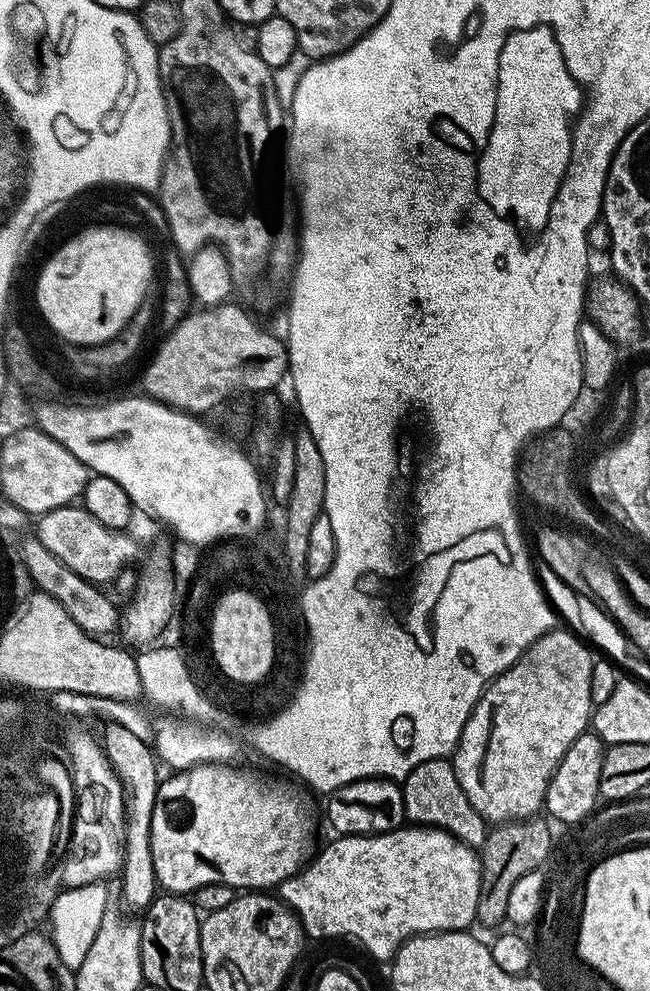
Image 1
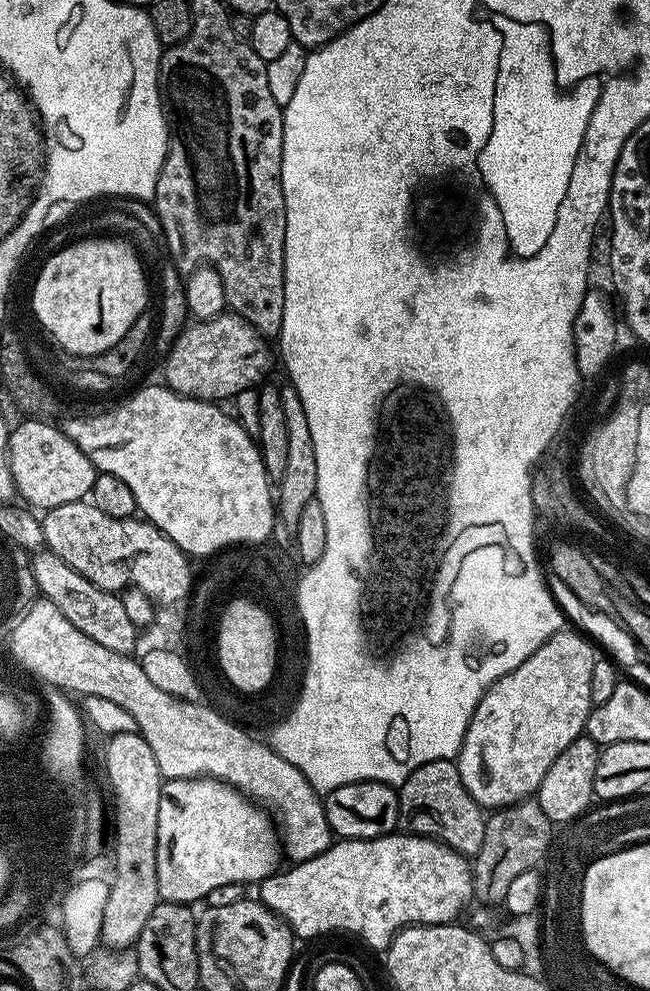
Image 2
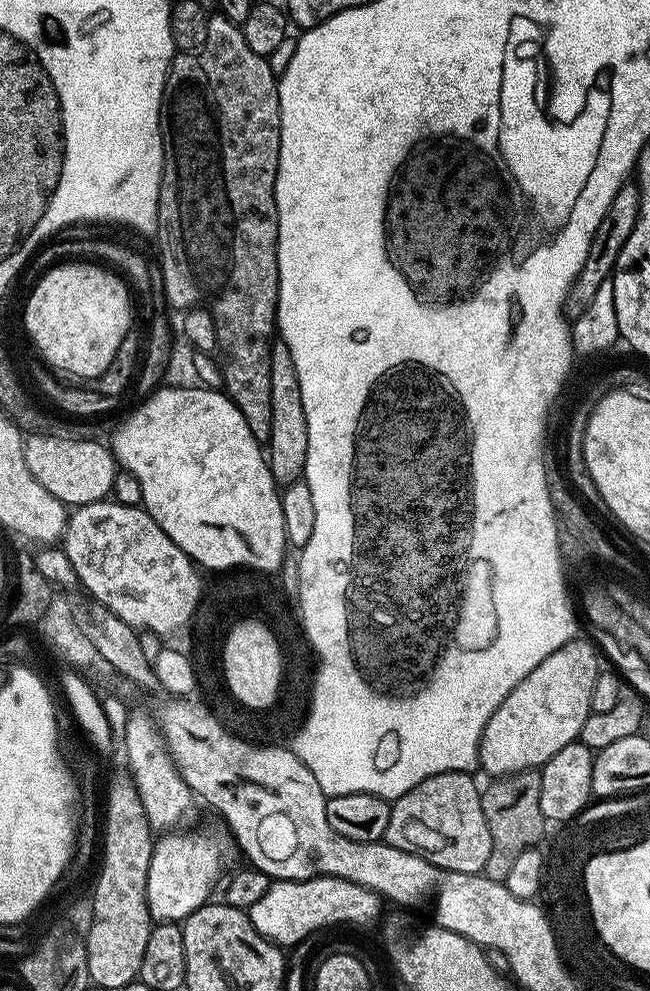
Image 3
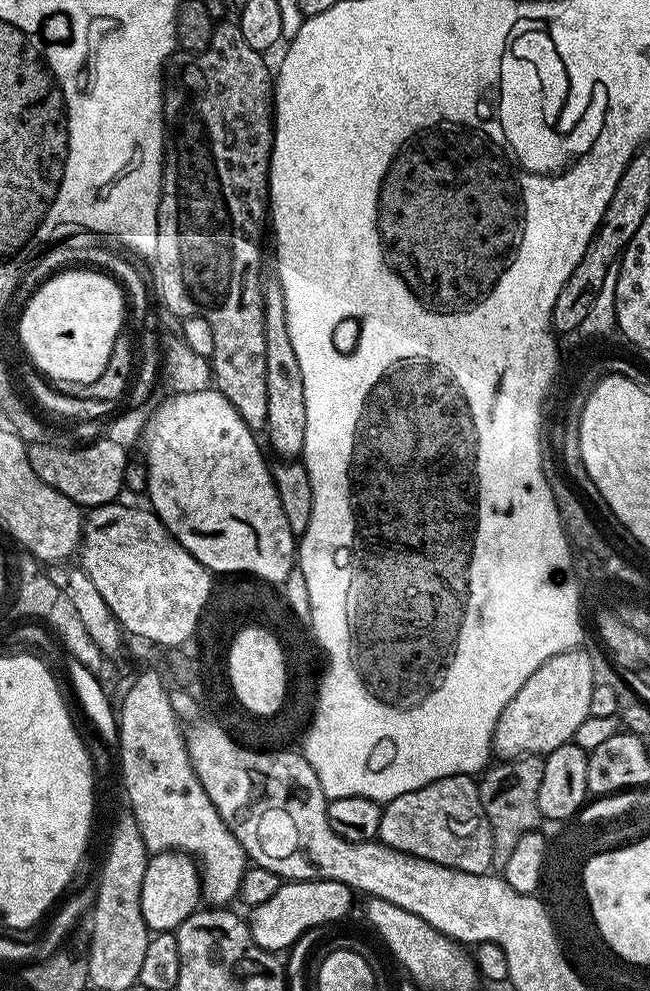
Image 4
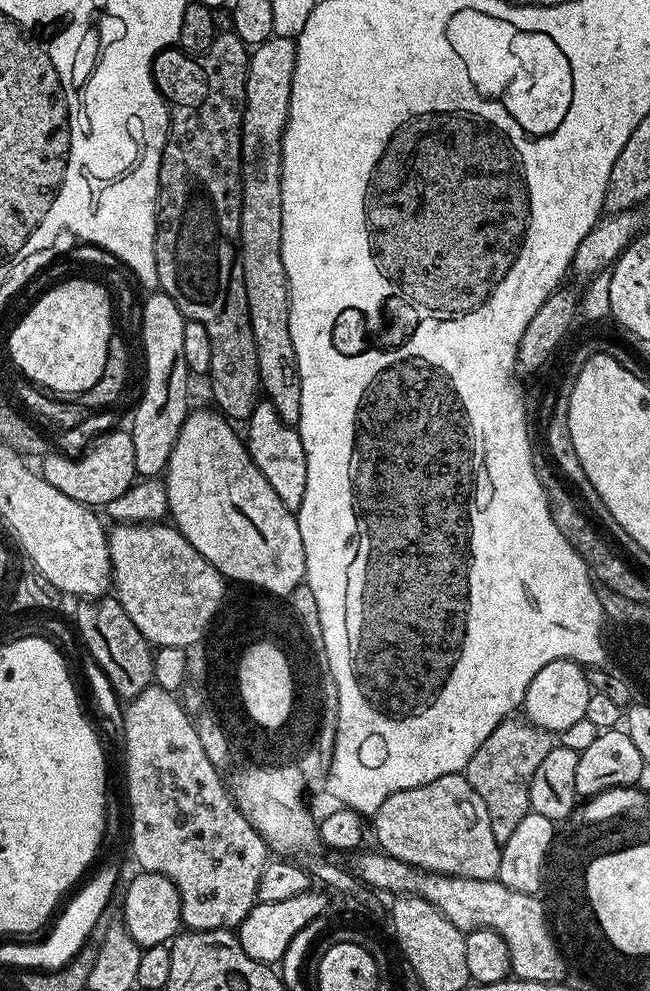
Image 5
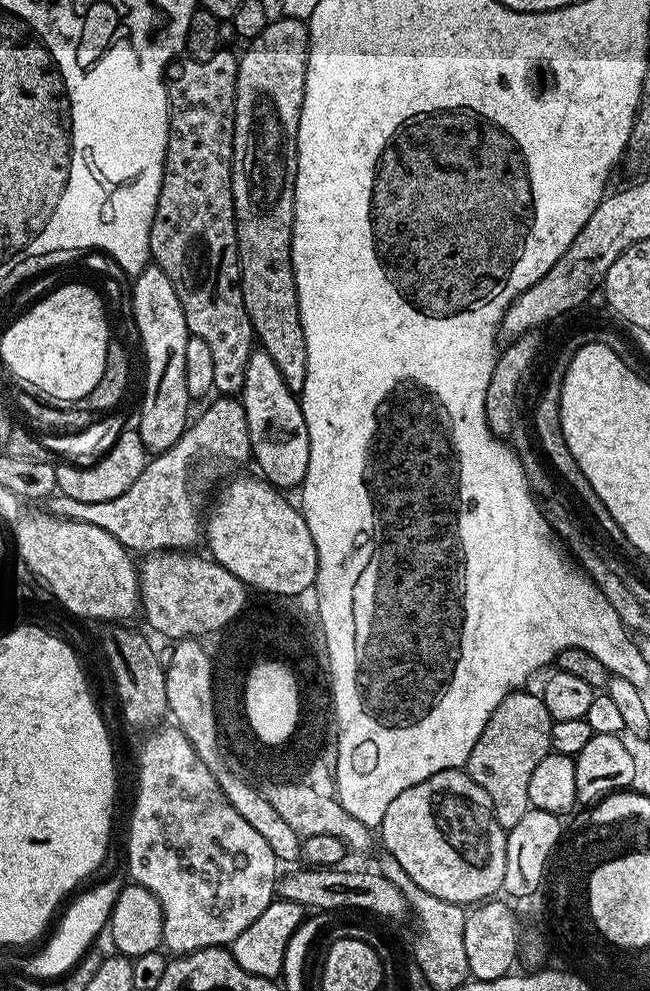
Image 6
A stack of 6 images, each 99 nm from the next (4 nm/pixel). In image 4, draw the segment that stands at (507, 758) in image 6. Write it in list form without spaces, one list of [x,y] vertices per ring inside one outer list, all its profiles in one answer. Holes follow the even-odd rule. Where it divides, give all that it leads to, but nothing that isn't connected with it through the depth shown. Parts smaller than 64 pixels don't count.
[[[536,754],[508,758],[500,763],[504,764],[493,763],[478,780],[482,810],[492,835],[492,868],[496,870],[504,869],[506,862],[510,862],[510,854],[514,854],[514,846],[533,831],[536,823],[541,823],[538,790],[542,786],[544,769],[543,759]]]

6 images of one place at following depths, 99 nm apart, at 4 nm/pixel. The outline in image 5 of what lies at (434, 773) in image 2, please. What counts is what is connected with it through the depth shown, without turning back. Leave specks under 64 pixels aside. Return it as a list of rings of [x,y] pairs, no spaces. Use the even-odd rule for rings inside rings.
[[[459,772],[446,774],[442,778],[434,778],[434,782],[390,794],[390,798],[386,798],[386,802],[382,802],[382,806],[374,813],[374,823],[379,851],[411,864],[413,868],[442,876],[461,876],[475,880],[494,880],[499,877],[502,846],[494,838],[494,830],[490,830],[490,814],[486,810],[486,802],[478,798],[478,790],[470,786],[467,775]]]

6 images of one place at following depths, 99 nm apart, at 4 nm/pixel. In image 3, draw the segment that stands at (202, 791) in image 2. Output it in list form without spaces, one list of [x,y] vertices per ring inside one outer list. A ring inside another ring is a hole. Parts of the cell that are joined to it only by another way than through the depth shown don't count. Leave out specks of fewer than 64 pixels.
[[[169,831],[152,845],[152,861],[148,871],[148,909],[156,922],[183,922],[194,910],[209,903],[212,887],[220,876],[220,840],[204,832]]]

